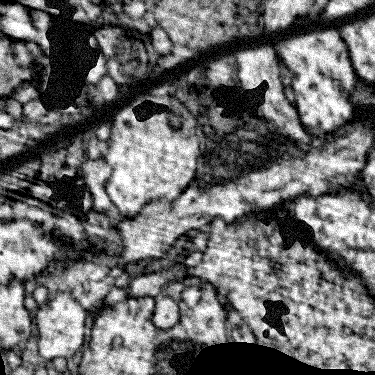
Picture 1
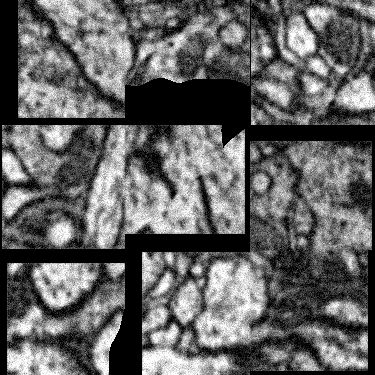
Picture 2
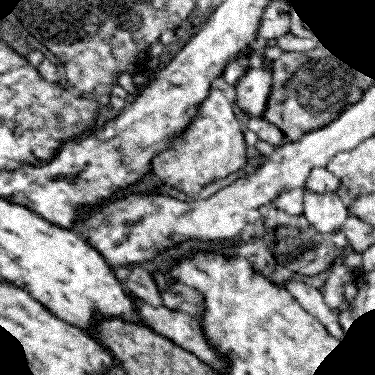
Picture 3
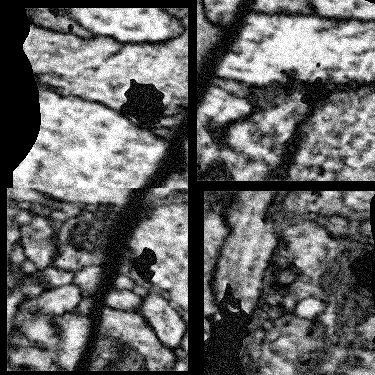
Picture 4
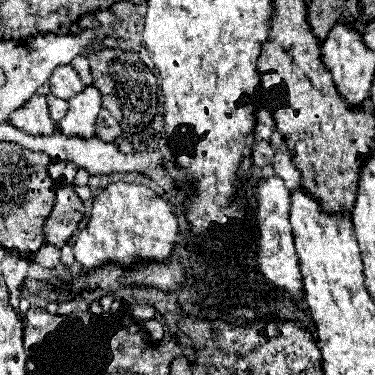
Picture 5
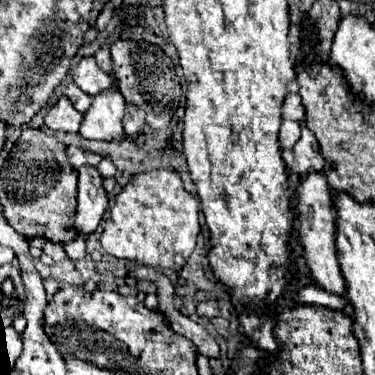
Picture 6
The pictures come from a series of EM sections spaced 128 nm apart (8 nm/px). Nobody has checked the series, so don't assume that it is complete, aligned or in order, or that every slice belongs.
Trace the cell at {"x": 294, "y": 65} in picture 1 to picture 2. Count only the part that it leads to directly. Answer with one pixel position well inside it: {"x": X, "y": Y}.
{"x": 65, "y": 270}

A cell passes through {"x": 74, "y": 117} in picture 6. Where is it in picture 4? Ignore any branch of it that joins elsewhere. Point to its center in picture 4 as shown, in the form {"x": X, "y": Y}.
{"x": 80, "y": 332}

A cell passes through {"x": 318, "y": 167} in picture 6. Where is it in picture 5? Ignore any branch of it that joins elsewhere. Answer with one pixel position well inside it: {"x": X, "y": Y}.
{"x": 283, "y": 165}

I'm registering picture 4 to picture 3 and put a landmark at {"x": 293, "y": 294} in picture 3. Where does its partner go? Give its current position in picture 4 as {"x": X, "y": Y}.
{"x": 61, "y": 192}

